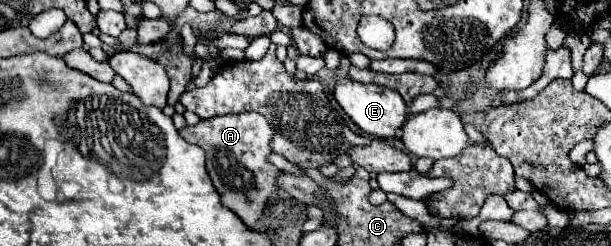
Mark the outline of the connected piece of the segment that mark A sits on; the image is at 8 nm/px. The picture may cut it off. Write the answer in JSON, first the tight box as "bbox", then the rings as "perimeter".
{"bbox":[179,112,277,228],"perimeter":[[[257,112],[215,116],[201,120],[195,126],[185,126],[183,130],[179,130],[179,134],[189,144],[197,144],[205,150],[205,166],[215,190],[221,196],[221,204],[225,204],[249,228],[253,228],[253,224],[263,214],[267,196],[277,190],[277,168],[267,162],[267,154],[271,154],[269,144],[275,134],[267,118]]]}

